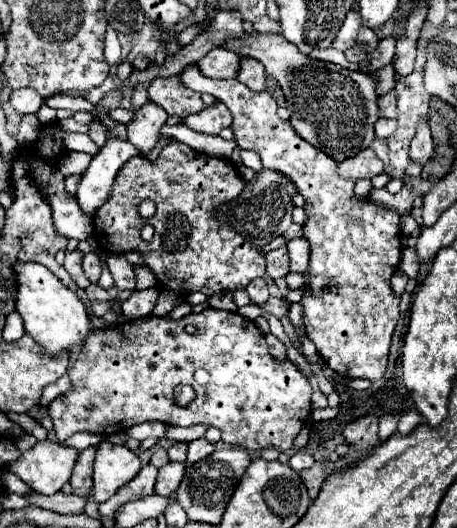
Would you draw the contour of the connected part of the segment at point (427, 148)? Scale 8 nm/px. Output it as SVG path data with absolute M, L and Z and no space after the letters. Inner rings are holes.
M420 117L418 127L416 127L416 135L410 143L410 157L416 159L420 165L424 165L434 153L434 143L430 137L430 127L428 127L428 119Z

